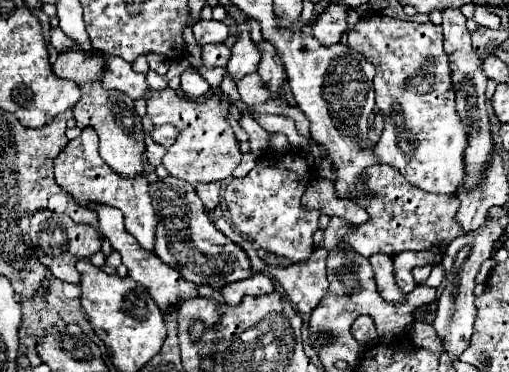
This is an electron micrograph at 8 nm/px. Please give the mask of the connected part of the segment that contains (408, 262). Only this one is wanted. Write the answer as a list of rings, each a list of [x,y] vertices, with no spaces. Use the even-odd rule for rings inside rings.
[[[404,251],[394,257],[394,276],[397,285],[404,294],[410,293],[417,285],[412,275],[416,266],[435,265],[441,263],[443,254],[434,254],[431,251],[415,252]]]

